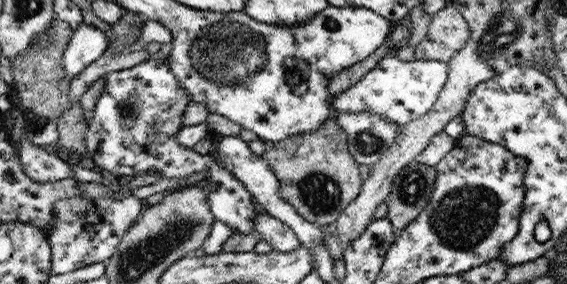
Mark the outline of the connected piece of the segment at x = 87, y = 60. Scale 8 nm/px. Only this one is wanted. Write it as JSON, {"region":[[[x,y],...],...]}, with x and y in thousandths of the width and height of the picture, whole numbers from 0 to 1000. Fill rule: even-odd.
{"region":[[[146,77],[136,106],[131,106],[111,201],[111,232],[116,236],[122,285],[136,261],[143,261],[146,239],[153,239],[160,218],[178,204],[189,169],[190,134],[185,113]]]}

